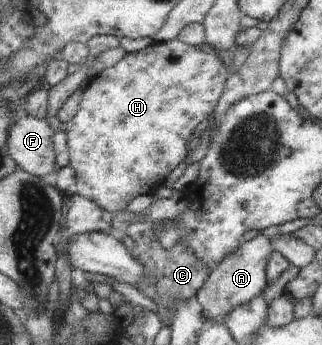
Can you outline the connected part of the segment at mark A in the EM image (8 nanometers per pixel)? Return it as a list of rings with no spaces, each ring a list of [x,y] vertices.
[[[259,233],[253,239],[243,242],[210,273],[210,278],[197,294],[198,302],[203,308],[202,314],[206,317],[208,325],[216,324],[216,322],[226,325],[226,318],[232,314],[234,308],[240,308],[242,304],[252,302],[264,292],[269,284],[267,281],[268,262],[274,251],[271,239]]]

